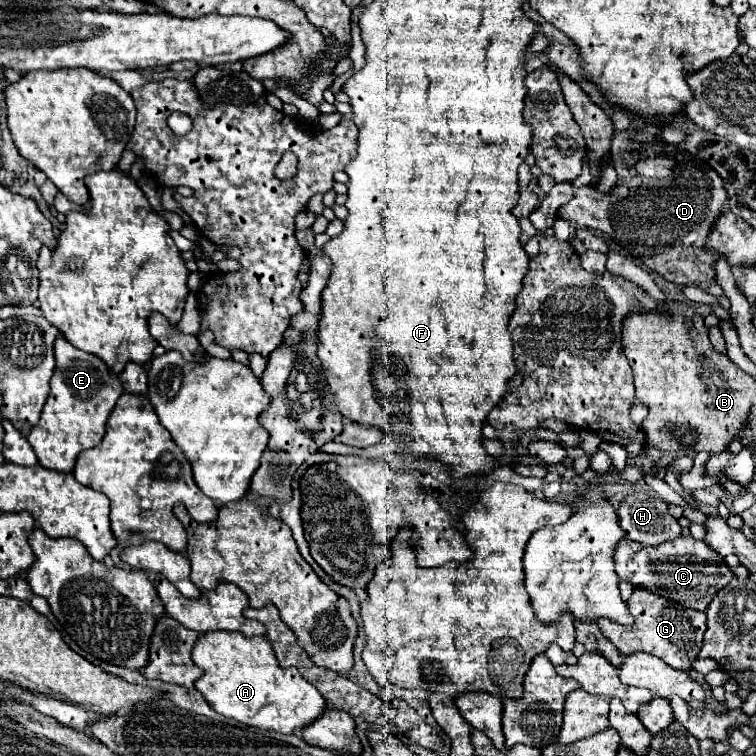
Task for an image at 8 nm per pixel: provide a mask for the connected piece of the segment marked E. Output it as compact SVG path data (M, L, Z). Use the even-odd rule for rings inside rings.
M60 336L54 344L54 356L56 374L50 380L52 392L42 410L38 426L32 428L32 432L28 434L28 442L40 466L56 472L72 472L76 456L82 450L94 448L102 442L106 420L114 410L118 398L122 396L122 386L120 378L108 372L100 358L68 346L68 342L64 342L64 338Z

